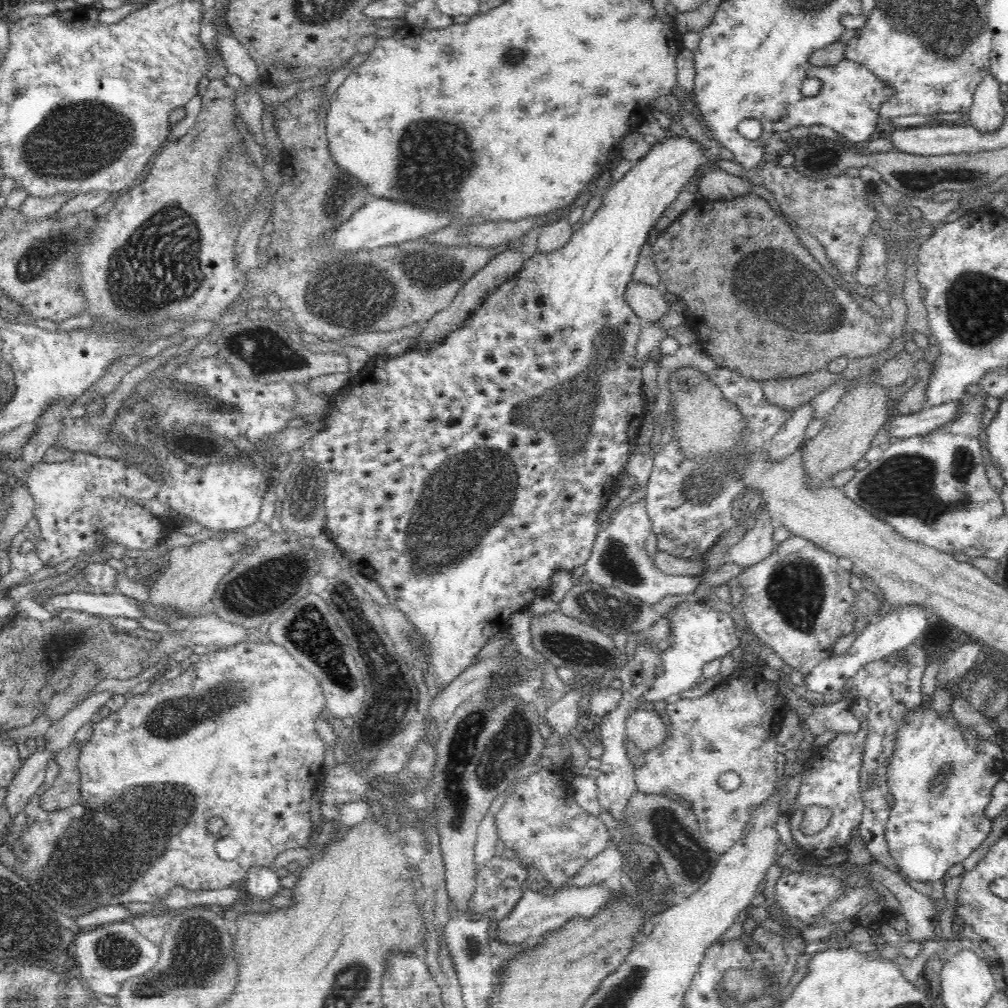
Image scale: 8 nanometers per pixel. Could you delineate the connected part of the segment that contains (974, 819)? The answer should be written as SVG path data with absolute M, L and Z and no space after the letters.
M921 704L907 712L895 741L894 754L887 766L887 783L896 804L889 813L885 838L906 880L933 883L945 878L954 864L966 860L992 832L993 820L986 818L985 812L992 801L992 790L1006 769L1004 750L1001 744L982 737L976 730L962 727L952 710L947 716L940 716L932 705L924 709Z

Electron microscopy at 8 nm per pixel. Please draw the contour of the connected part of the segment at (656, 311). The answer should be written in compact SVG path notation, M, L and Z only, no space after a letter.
M630 281L626 286L626 302L642 323L655 323L668 314L668 301L661 287Z

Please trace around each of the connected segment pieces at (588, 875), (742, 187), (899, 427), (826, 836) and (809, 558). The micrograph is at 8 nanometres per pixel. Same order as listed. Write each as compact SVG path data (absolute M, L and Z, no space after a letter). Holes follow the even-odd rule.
M611 845L592 860L588 860L584 864L584 868L578 872L578 876L570 878L570 881L560 888L601 884L618 869L625 869L625 866L626 863L620 849Z
M719 168L700 175L697 181L698 196L704 196L712 201L729 201L737 196L752 193L749 189L749 183L752 182L748 178L732 175Z
M959 402L941 404L923 408L914 414L889 416L883 424L893 440L905 439L911 436L922 436L944 426L959 413Z
M862 698L856 699L851 704L853 715L860 721L860 728L855 733L838 733L836 738L831 741L827 748L818 748L818 760L814 760L814 768L808 768L803 772L801 787L797 794L797 801L794 810L790 813L790 829L797 845L806 852L812 852L816 858L832 858L832 856L838 856L842 852L848 852L846 847L853 841L856 835L856 828L861 823L861 817L865 810L864 800L862 799L862 793L860 790L860 771L863 763L863 754L865 749L865 740L868 732L868 713L869 706ZM807 806L822 806L824 808L832 809L832 818L828 826L824 828L818 834L814 836L806 836L804 832L799 831L802 822L804 822L804 808Z
M792 535L776 544L764 560L745 567L737 576L739 586L743 588L742 612L757 638L767 644L785 663L806 676L822 660L833 655L834 644L839 638L854 631L858 618L850 611L857 592L850 587L851 572L840 567L838 555L826 552L815 542Z

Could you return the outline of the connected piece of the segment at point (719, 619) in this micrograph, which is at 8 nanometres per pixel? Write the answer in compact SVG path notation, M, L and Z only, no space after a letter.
M682 602L667 614L670 636L668 648L660 655L663 673L644 696L644 701L666 700L672 694L680 694L692 688L703 676L703 666L715 658L723 658L738 646L739 637L735 622L727 613L712 610L710 606L697 602Z

